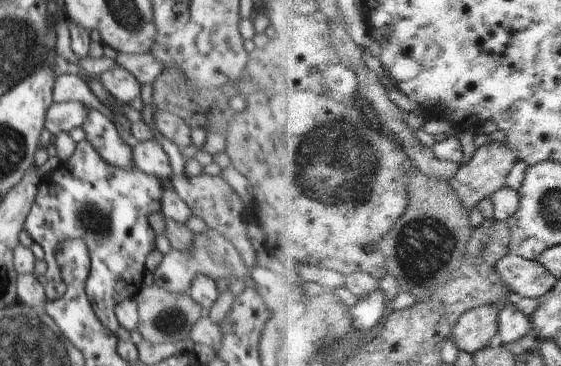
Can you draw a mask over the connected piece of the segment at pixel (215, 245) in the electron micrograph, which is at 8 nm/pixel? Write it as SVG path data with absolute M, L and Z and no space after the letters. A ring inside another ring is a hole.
M208 229L208 232L202 235L194 233L190 251L179 251L172 248L169 253L164 255L157 269L149 274L148 282L154 283L168 292L185 294L197 276L216 276L220 279L220 285L224 286L237 279L249 282L249 271L250 269L245 265L233 244L218 231Z

